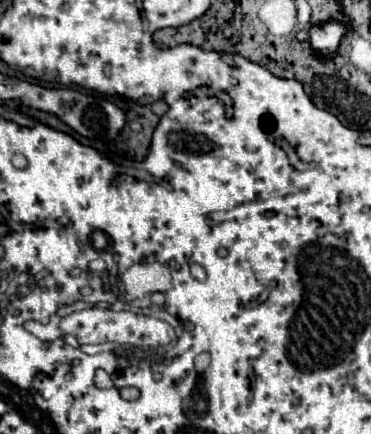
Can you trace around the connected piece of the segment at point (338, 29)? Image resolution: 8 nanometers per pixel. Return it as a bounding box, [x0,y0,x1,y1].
[309,21,345,57]

